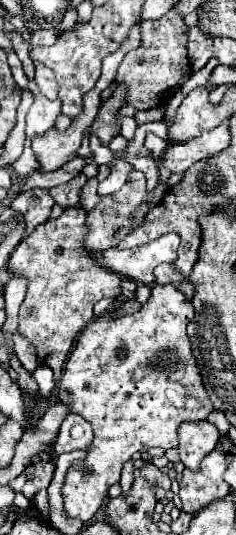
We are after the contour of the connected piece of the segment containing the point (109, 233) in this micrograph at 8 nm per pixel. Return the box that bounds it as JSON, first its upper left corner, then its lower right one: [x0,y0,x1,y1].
[80,170,161,252]

